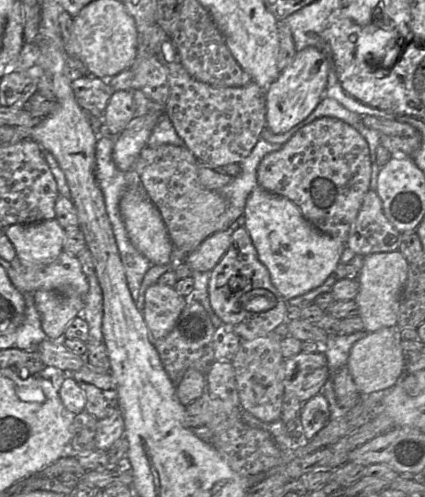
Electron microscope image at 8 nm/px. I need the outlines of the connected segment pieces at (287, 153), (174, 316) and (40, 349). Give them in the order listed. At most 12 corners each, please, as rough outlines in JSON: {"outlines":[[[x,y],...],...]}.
{"outlines":[[[320,117],[263,157],[258,186],[345,244],[367,142]],[[173,287],[146,289],[142,315],[152,342],[172,331],[186,298]],[[46,339],[36,351],[45,366],[74,373],[86,365],[61,341]]]}

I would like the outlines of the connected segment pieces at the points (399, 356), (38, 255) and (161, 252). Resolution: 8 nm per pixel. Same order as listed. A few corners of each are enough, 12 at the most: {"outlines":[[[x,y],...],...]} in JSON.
{"outlines":[[[397,327],[356,341],[347,368],[360,395],[405,373]],[[54,219],[4,229],[26,266],[45,266],[63,251]],[[141,182],[121,197],[133,246],[152,265],[172,242]]]}

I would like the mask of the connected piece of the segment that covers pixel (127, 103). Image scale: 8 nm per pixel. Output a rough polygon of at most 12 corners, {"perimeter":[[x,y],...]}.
{"perimeter":[[133,90],[113,91],[102,116],[116,137],[133,113]]}

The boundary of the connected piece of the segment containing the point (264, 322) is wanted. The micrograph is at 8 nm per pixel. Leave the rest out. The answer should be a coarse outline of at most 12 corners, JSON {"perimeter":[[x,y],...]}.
{"perimeter":[[244,227],[211,270],[212,311],[241,340],[286,322]]}

